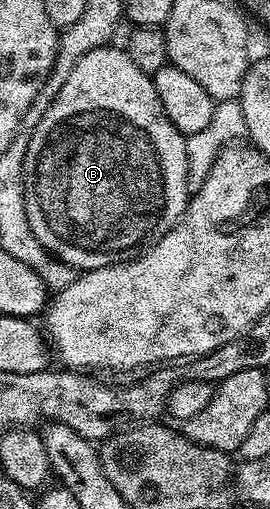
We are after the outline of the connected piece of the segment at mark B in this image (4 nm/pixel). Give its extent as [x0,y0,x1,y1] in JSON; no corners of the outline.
[25,46,189,270]

